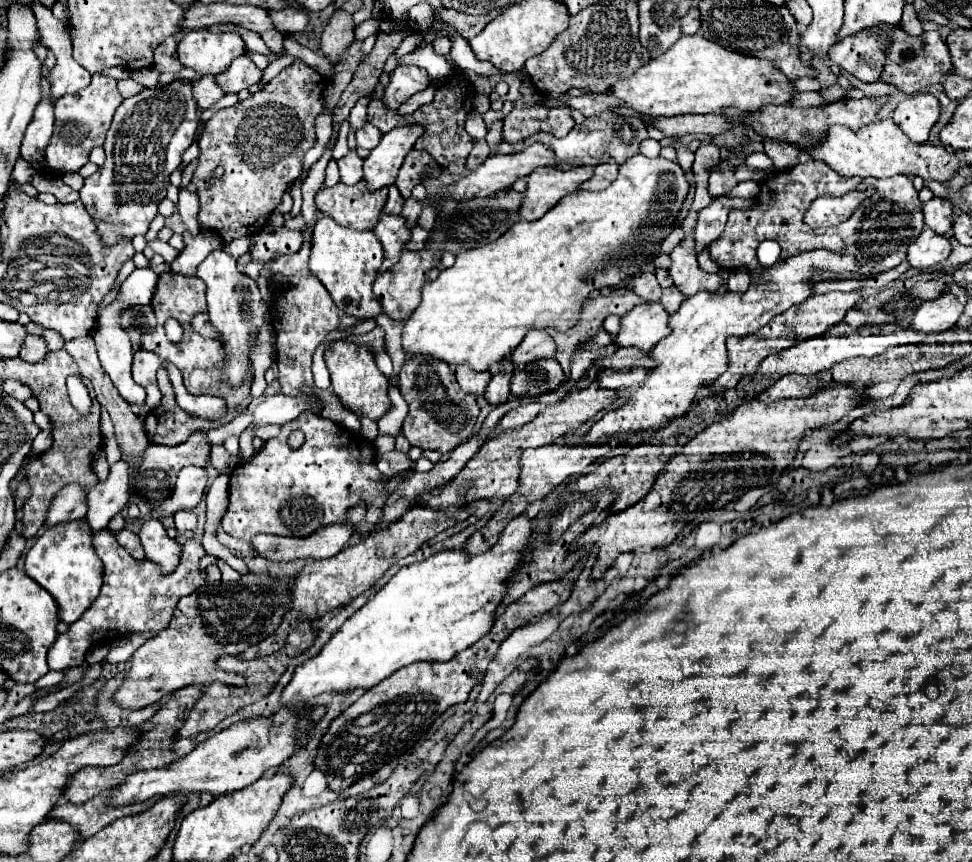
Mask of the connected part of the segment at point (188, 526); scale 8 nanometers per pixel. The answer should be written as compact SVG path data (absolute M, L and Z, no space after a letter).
M181 510L180 513L176 513L174 521L176 521L176 529L180 531L193 530L197 526L197 517L190 510Z

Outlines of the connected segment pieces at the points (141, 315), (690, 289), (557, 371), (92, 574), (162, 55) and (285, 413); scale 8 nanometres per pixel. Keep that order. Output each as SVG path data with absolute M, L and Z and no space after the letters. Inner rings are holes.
M136 305L136 307L128 307L128 311L124 311L120 315L120 327L122 329L140 329L142 333L148 333L156 327L156 317L152 313L150 305Z
M686 235L680 245L674 247L670 253L672 265L668 269L668 275L674 281L674 287L678 287L686 297L696 295L698 291L716 291L720 285L720 277L712 273L704 273L698 263L694 251L694 235Z
M540 359L536 363L528 363L524 371L516 371L512 375L512 395L540 395L556 389L564 381L564 371L556 359Z
M86 519L60 523L56 527L46 529L44 535L36 539L36 543L28 549L24 559L24 571L42 585L48 593L54 595L58 603L60 621L74 623L88 611L88 607L96 601L102 587L102 563L92 547L92 533L86 525ZM88 529L88 531L86 531Z
M168 37L164 43L160 43L154 51L154 67L160 71L160 73L180 73L184 69L182 63L178 63L178 57L176 57L176 37Z
M284 393L272 395L268 399L264 399L256 409L254 409L254 421L252 427L264 427L268 423L276 423L276 425L284 425L292 419L296 419L302 411L306 411L310 407L308 401L304 399L296 399L296 397L288 397Z

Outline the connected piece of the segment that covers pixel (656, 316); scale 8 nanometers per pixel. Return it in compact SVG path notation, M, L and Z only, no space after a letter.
M644 303L620 317L620 331L612 337L616 347L636 347L650 351L670 333L668 313L660 303Z

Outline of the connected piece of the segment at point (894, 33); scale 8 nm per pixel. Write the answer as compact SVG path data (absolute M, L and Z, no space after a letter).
M886 23L872 27L872 31L878 35L884 35L884 39L886 39L886 49L884 49L886 63L884 63L880 81L894 85L902 93L906 93L906 95L918 93L920 89L926 89L926 87L938 83L944 73L952 71L948 45L942 41L938 31L924 31L922 37L914 37L914 35L908 35L906 31L902 31L900 25L886 25Z

